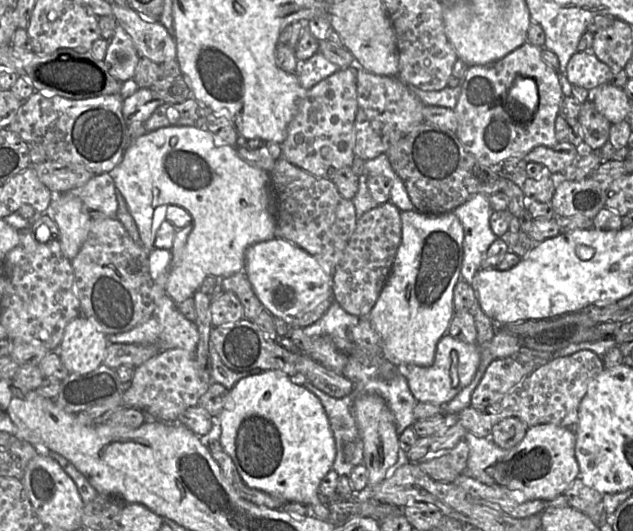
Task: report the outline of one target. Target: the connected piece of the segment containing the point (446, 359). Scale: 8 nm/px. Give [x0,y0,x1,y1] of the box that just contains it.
[398,333,480,405]

